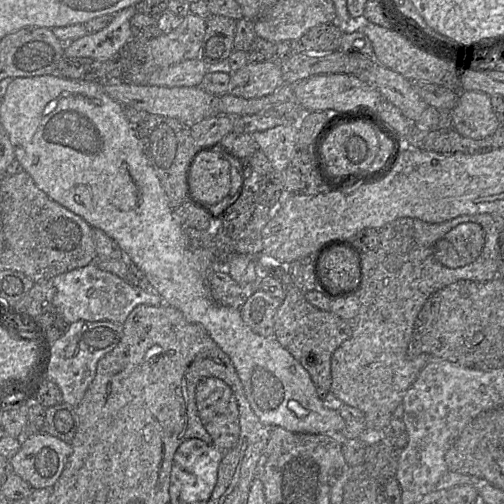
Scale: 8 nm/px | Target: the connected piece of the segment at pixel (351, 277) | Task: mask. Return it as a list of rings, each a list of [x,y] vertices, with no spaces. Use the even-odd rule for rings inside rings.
[[[336,247],[323,254],[318,272],[324,287],[330,292],[351,290],[358,281],[355,258],[344,247]]]

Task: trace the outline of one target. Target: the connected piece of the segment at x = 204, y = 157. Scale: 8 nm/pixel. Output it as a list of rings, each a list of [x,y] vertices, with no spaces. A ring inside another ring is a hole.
[[[204,152],[195,160],[189,174],[193,197],[211,206],[227,199],[230,189],[228,161],[214,152]]]

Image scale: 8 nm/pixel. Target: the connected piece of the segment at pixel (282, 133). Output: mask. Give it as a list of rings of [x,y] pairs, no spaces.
[[[286,123],[251,135],[268,158],[273,171],[283,172],[296,152],[297,134],[298,123]]]

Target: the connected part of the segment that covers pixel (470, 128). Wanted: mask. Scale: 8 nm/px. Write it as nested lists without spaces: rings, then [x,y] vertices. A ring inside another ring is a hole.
[[[460,91],[451,111],[451,127],[460,135],[482,139],[495,133],[501,124],[490,102],[490,96],[478,91]]]

